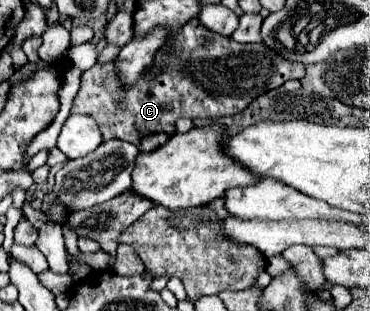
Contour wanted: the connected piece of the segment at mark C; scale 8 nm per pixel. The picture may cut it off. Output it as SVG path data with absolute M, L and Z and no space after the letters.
M197 17L187 21L183 31L179 31L177 43L183 47L183 53L173 57L169 67L157 77L141 77L135 87L123 91L121 101L115 101L121 91L115 65L93 65L81 75L81 89L75 97L71 113L87 113L95 117L105 141L119 137L135 143L139 151L151 151L175 135L175 121L179 117L205 119L207 113L201 101L207 95L217 97L225 105L227 115L235 115L241 113L255 97L281 87L287 79L305 77L305 65L287 63L263 43L241 45L231 37L207 31Z

